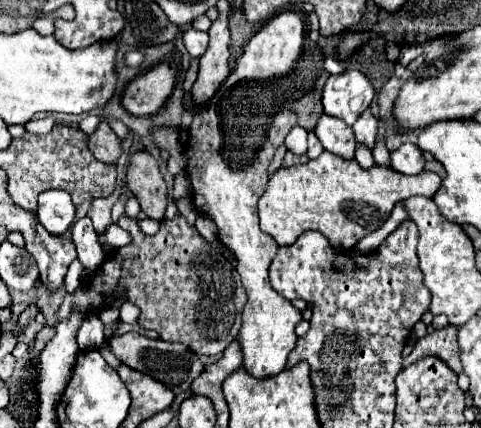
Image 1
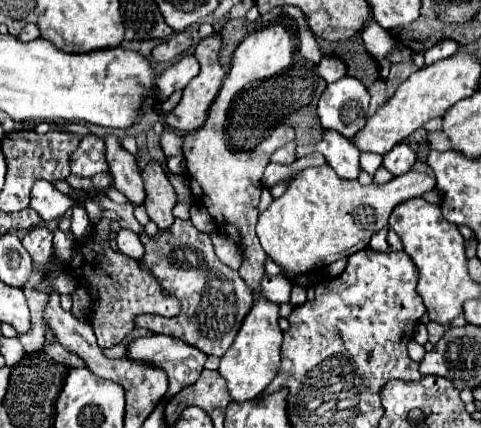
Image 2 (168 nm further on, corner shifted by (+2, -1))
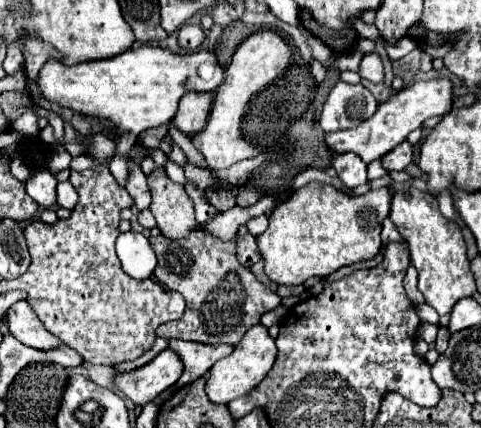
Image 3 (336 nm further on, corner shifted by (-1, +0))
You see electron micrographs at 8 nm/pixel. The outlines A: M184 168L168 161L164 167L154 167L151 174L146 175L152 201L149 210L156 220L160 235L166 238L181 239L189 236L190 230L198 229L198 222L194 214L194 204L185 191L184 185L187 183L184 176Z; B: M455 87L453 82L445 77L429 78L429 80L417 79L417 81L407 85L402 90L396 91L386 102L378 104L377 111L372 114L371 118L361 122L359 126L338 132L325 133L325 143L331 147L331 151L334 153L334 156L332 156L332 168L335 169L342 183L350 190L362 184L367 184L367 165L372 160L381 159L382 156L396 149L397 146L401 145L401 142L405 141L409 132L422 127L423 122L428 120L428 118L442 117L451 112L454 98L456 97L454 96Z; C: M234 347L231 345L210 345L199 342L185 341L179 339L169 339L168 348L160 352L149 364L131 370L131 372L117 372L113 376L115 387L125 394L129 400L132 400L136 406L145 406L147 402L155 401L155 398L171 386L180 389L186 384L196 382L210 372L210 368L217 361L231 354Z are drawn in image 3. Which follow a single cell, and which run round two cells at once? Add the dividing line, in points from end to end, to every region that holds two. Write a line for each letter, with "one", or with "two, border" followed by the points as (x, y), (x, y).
A: two, border (164, 166), (166, 174), (176, 183), (183, 185)
B: two, border (334, 153), (353, 151), (367, 164)
C: two, border (168, 346), (181, 363), (181, 373), (175, 384)

